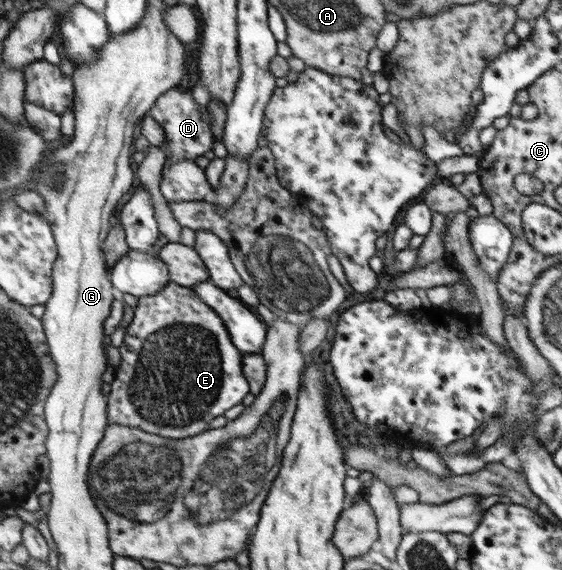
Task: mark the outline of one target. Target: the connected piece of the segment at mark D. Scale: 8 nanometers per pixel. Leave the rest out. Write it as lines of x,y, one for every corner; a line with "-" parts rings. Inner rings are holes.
180,85
174,87
172,91
166,91
161,98
158,98
157,105
150,110
149,116
165,128
168,136
161,147
166,155
165,165
180,163
184,159
198,159
200,155
212,151
214,135
210,129
208,110
204,111
200,105
196,105
190,91
184,91

